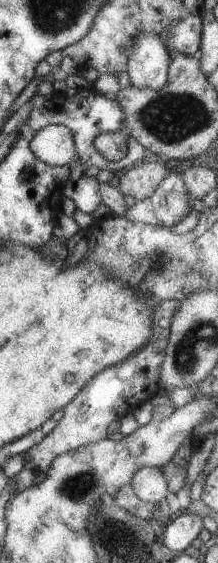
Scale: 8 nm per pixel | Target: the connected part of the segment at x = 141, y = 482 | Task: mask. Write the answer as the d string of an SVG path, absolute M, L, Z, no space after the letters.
M141 468L130 479L129 490L139 499L151 503L159 503L167 499L168 481L160 468Z

